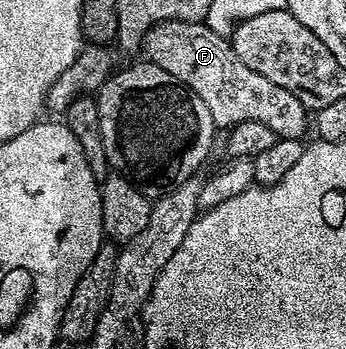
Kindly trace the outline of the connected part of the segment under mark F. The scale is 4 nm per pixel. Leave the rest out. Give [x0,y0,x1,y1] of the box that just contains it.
[142,21,310,139]

